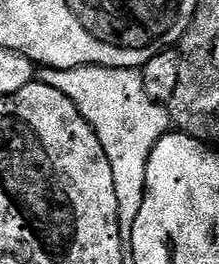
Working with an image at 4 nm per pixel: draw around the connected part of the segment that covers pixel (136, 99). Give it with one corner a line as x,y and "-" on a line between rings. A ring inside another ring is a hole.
83,65
77,69
41,68
38,79
66,95
82,111
86,123
94,127
98,135
98,143
102,143
102,151
106,151
106,159
110,159
110,171
114,171
114,192
118,195
118,219
120,232
131,234
134,219
138,219
138,211
142,211
146,191
146,163
154,151
154,147
170,132
170,114
163,104
156,104
147,95
143,87
140,73
134,69
111,69
101,65

